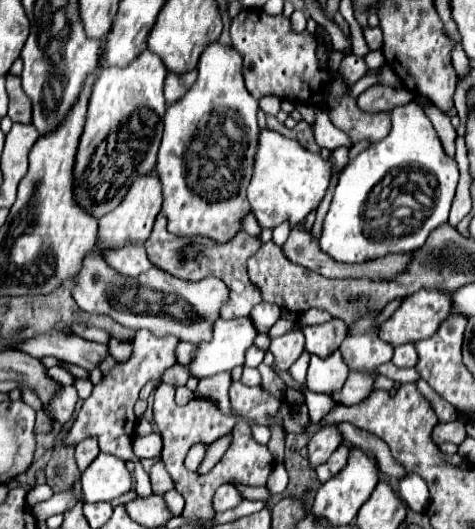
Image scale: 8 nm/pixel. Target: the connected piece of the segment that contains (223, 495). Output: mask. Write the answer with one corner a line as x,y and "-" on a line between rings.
223,484
221,488
217,488
217,492
213,494
213,510
215,512
225,512
229,508
235,508
241,502
241,494
235,490
235,486
231,484

